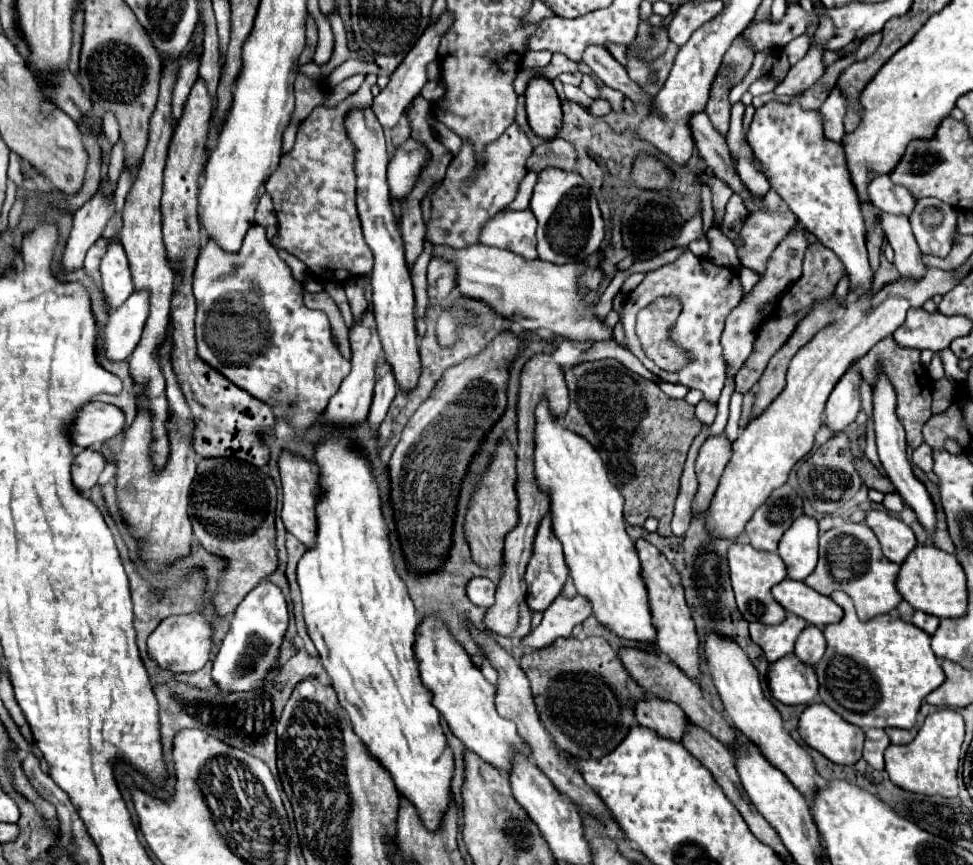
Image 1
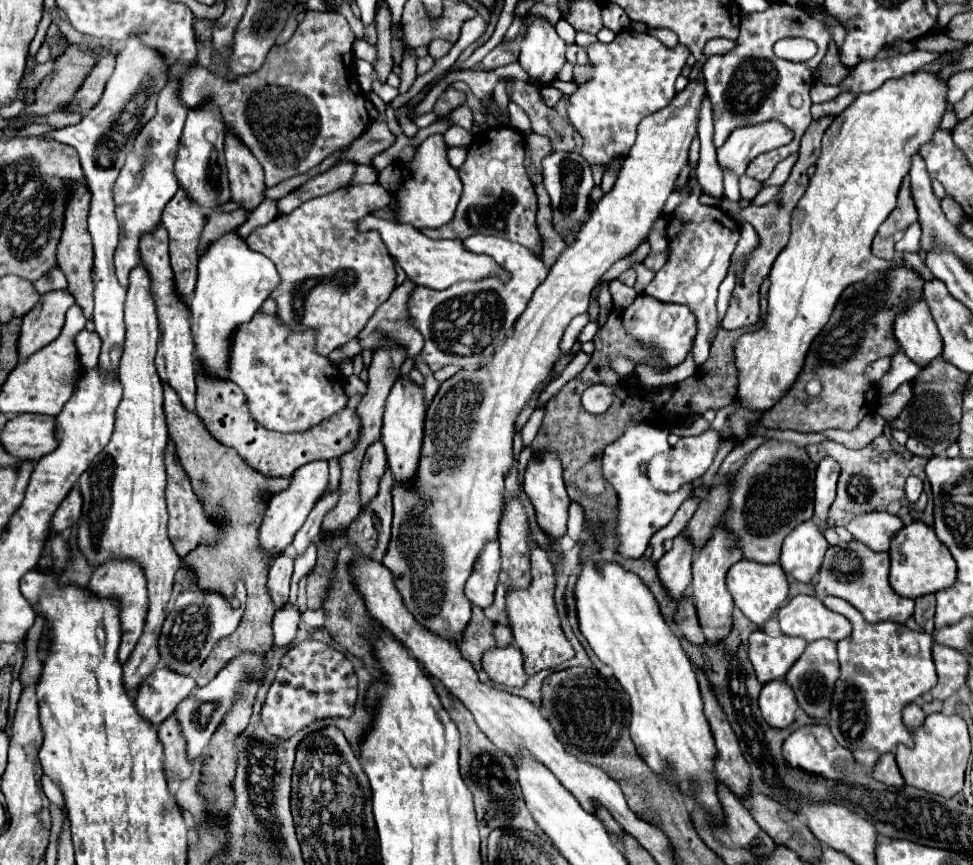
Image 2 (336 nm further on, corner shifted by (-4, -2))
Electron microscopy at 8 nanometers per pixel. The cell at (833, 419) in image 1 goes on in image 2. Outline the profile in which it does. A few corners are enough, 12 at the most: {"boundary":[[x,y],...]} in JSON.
{"boundary":[[822,458],[816,468],[814,514],[826,522],[840,466]]}

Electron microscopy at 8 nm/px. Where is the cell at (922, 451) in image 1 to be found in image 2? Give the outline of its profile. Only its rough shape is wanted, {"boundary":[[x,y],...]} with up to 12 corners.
{"boundary":[[916,476],[906,480],[906,498],[914,504],[922,494],[922,480]]}

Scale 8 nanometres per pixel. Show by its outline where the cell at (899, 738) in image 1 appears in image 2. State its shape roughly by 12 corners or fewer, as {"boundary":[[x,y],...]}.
{"boundary":[[916,702],[904,708],[908,730],[920,728],[926,714]]}

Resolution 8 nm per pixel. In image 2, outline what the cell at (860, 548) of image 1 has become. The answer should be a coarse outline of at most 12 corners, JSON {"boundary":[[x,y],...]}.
{"boundary":[[862,542],[826,550],[818,596],[868,622],[904,624],[914,600],[888,584],[890,554]]}

